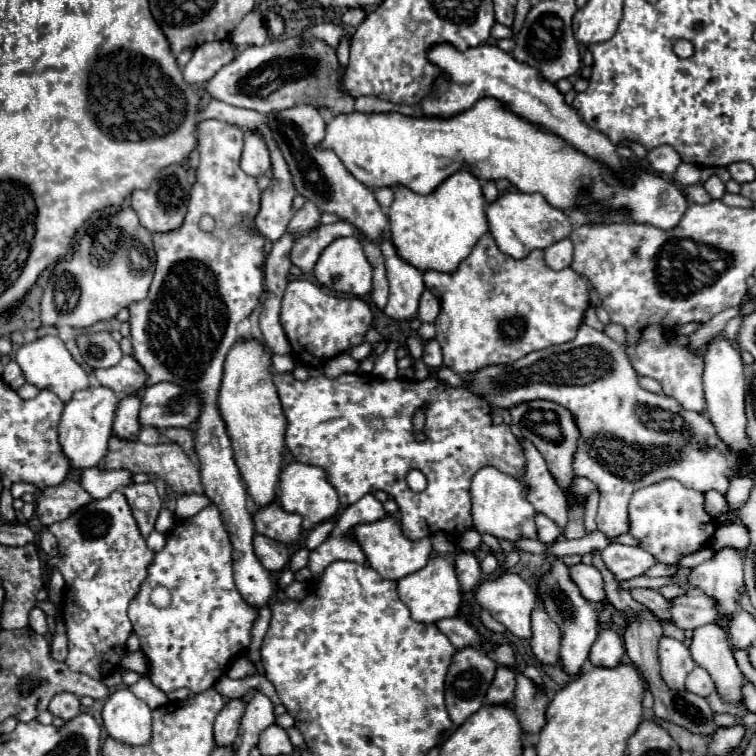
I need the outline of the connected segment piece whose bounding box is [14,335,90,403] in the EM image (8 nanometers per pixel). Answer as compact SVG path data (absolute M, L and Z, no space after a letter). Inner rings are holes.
M44 335L34 339L32 343L26 343L18 349L16 353L16 363L22 367L26 381L34 383L40 389L50 389L52 393L56 393L64 403L68 403L74 395L74 391L78 389L86 389L90 385L88 375L84 373L84 369L72 359L70 351L66 349L64 341L58 335Z

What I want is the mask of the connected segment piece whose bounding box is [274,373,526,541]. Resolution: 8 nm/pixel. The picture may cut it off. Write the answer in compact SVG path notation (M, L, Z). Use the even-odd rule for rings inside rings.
M290 373L274 375L274 383L282 401L282 409L286 415L286 445L292 451L296 461L304 461L310 465L320 465L326 469L328 479L336 487L340 495L340 503L352 505L366 493L386 491L394 495L400 515L402 515L402 529L408 539L430 537L438 531L450 533L452 537L460 537L464 531L472 529L470 519L470 479L482 467L496 467L516 479L522 481L526 471L526 457L512 435L510 425L494 425L492 423L492 405L472 393L466 387L450 387L442 383L438 377L428 375L424 381L406 381L394 379L386 381L372 373L350 373L340 375L338 379L328 379L326 375L310 377L306 381L296 381ZM420 405L428 405L426 409L426 433L428 439L418 443L412 435L412 415ZM410 469L420 469L428 479L428 489L422 493L414 493L406 485L406 473Z

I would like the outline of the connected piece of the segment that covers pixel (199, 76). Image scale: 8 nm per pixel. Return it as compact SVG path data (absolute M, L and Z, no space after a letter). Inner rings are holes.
M228 41L204 43L194 51L194 57L184 67L182 75L188 83L206 83L232 59L234 59L234 51Z

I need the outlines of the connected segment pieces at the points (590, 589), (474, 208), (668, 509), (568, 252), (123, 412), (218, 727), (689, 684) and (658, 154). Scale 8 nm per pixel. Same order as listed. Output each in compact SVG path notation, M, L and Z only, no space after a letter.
M572 565L570 567L570 579L576 583L576 587L580 589L580 593L588 599L588 601L604 601L604 581L600 571L594 565Z
M458 171L450 175L434 193L418 195L406 187L394 189L394 203L388 211L390 219L390 241L398 255L420 271L454 273L468 257L476 241L488 231L486 201L482 195L480 181L468 173Z
M674 479L638 489L630 499L628 515L630 535L634 535L642 543L642 549L652 553L658 563L678 563L682 555L702 549L710 543L718 527L704 511L704 495L700 491L686 489Z
M562 239L554 245L550 245L548 249L544 249L544 261L550 269L558 271L558 269L564 269L572 263L572 241L570 239Z
M128 395L128 397L120 399L116 417L114 417L114 431L118 437L130 439L130 437L138 435L138 431L140 431L138 411L140 411L140 397Z
M240 699L228 701L228 705L218 713L218 717L214 721L216 747L232 747L236 733L238 733L242 713L244 713L244 703Z
M694 667L692 673L686 677L686 689L700 697L708 697L714 691L714 683L702 667Z
M660 145L660 147L656 147L656 149L652 149L652 151L648 151L648 163L650 163L650 167L656 171L656 173L660 173L660 175L672 175L674 171L676 171L676 167L682 163L682 159L680 159L680 155L676 153L676 149L672 149L670 145Z

